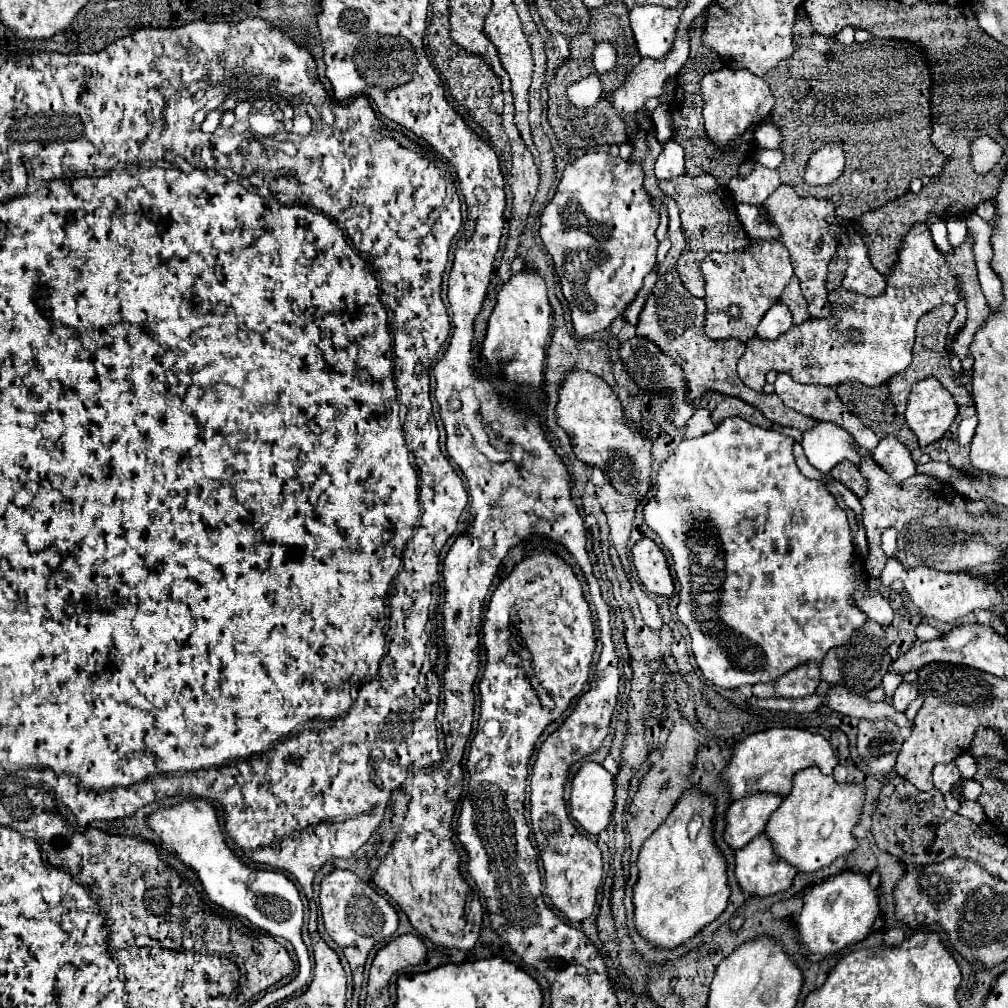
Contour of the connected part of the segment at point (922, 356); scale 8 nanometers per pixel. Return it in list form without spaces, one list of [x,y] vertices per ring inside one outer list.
[[[943,305],[943,307],[935,307],[933,311],[925,313],[919,321],[917,321],[917,339],[915,339],[915,345],[913,345],[913,363],[907,365],[905,371],[901,373],[895,373],[891,379],[889,379],[889,391],[891,391],[891,401],[897,409],[897,413],[904,415],[906,411],[907,397],[911,393],[911,387],[925,379],[925,377],[939,377],[939,381],[943,383],[945,389],[949,389],[949,393],[953,395],[955,403],[957,405],[971,405],[973,403],[973,397],[971,397],[971,391],[967,387],[969,379],[971,379],[971,371],[969,373],[961,373],[959,379],[953,377],[953,371],[949,367],[949,359],[943,351],[943,345],[945,345],[945,337],[947,337],[947,327],[951,323],[951,319],[955,317],[955,309],[949,307],[949,305]]]

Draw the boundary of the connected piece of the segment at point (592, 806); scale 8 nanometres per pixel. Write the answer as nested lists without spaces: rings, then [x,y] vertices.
[[[587,761],[573,777],[571,817],[591,835],[599,835],[611,823],[615,781],[599,763]]]

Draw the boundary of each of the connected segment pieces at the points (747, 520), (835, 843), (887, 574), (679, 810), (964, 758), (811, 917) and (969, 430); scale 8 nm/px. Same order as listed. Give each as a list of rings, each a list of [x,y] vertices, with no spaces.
[[[741,417],[725,419],[725,423],[717,425],[715,431],[705,433],[695,439],[685,439],[675,455],[671,455],[659,469],[657,475],[657,489],[655,497],[649,499],[649,503],[643,509],[645,523],[661,537],[663,545],[669,549],[675,573],[681,583],[681,603],[677,607],[679,621],[687,625],[691,635],[691,649],[695,655],[695,661],[701,669],[701,673],[717,687],[725,689],[737,689],[741,685],[755,685],[765,681],[775,681],[777,677],[785,675],[793,667],[799,667],[807,661],[817,661],[825,657],[825,653],[831,647],[839,647],[841,643],[847,643],[851,633],[865,623],[865,613],[853,605],[853,591],[865,589],[865,581],[851,569],[853,557],[853,537],[849,529],[849,521],[845,511],[837,505],[835,497],[827,491],[823,481],[807,479],[795,465],[793,459],[793,439],[779,433],[779,431],[767,431],[757,425],[747,423]]]
[[[809,767],[797,773],[797,779],[793,781],[793,791],[771,815],[765,831],[781,859],[791,863],[799,871],[817,871],[857,847],[853,827],[859,823],[863,803],[863,785],[837,783],[835,777],[823,775],[819,767]]]
[[[885,531],[883,535],[883,551],[889,555],[887,565],[881,571],[881,581],[897,581],[901,579],[905,585],[905,591],[911,599],[911,603],[921,611],[921,615],[925,615],[927,619],[937,619],[937,621],[945,621],[945,623],[953,623],[959,617],[975,611],[975,609],[993,609],[1001,603],[1001,595],[997,593],[997,589],[979,579],[973,577],[971,573],[941,573],[941,571],[933,571],[929,567],[913,567],[913,569],[905,569],[897,557],[897,533],[895,531]]]
[[[689,789],[675,803],[673,811],[661,823],[661,827],[643,843],[639,853],[639,881],[633,889],[635,923],[639,933],[655,947],[673,949],[691,939],[705,925],[715,921],[727,907],[731,887],[727,883],[727,859],[719,851],[713,839],[715,833],[715,797],[705,795],[699,789]]]
[[[965,753],[965,755],[959,755],[957,759],[955,759],[955,763],[957,763],[957,767],[959,767],[959,771],[963,773],[963,777],[965,779],[973,779],[973,775],[975,775],[975,771],[977,771],[977,763],[975,763],[975,759],[969,755],[969,753]]]
[[[843,871],[829,877],[823,885],[815,885],[809,893],[805,893],[803,901],[803,909],[795,921],[799,941],[811,955],[835,955],[837,951],[867,939],[879,915],[879,891],[877,887],[871,887],[869,875],[857,871]]]
[[[977,415],[967,417],[967,419],[963,419],[963,421],[959,423],[957,433],[959,433],[959,443],[961,443],[961,445],[969,445],[969,443],[971,443],[971,439],[973,439],[973,435],[975,435],[975,427],[977,427]]]

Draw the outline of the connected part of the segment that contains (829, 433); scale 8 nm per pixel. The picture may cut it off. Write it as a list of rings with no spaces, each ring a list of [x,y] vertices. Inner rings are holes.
[[[821,421],[817,427],[805,431],[801,445],[809,463],[825,475],[843,459],[849,459],[857,465],[855,439],[833,423]]]

